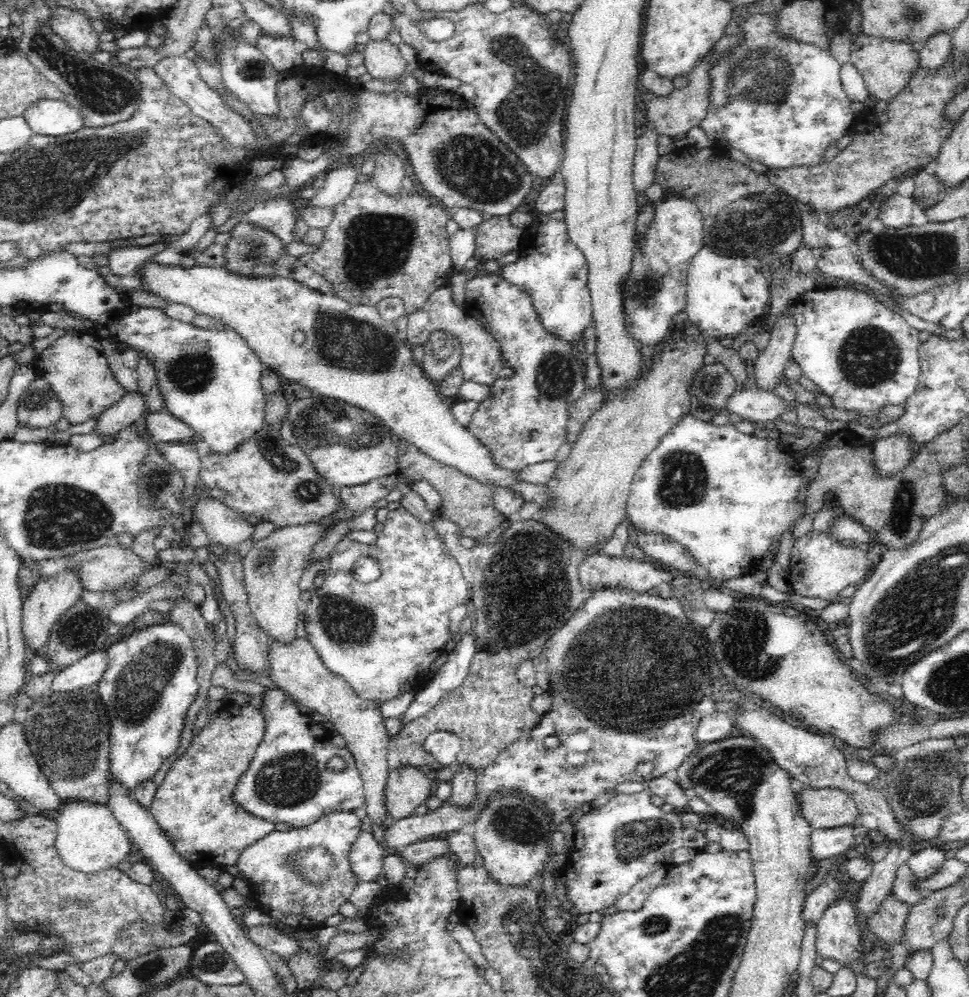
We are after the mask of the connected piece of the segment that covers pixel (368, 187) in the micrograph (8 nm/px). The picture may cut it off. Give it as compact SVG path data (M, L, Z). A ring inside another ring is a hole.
M371 180L357 182L354 185L352 192L346 198L343 198L342 202L339 202L335 206L333 219L324 229L322 246L312 253L301 256L301 260L306 263L308 268L332 281L332 283L334 283L334 287L336 287L336 295L346 299L346 301L352 303L366 303L368 306L376 307L376 304L378 304L380 300L390 298L390 296L396 296L396 298L402 298L404 301L405 315L407 316L408 314L412 314L414 310L418 310L418 308L420 308L428 300L428 295L431 292L434 292L434 290L440 288L442 285L449 285L449 278L456 272L448 246L448 221L447 207L436 202L428 194L422 196L421 193L418 194L418 191L410 194L408 190L404 190L402 188L395 195L390 195L390 193L386 193L386 191L378 189Z

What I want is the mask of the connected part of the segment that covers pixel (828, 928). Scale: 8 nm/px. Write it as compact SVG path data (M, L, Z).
M840 900L834 906L830 906L817 921L817 955L822 956L824 960L834 960L836 964L840 964L841 968L849 970L856 979L868 976L865 955L862 954L862 936L854 903Z

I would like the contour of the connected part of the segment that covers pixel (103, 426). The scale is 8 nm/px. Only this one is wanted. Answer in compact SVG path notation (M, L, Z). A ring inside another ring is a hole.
M129 392L120 402L113 404L98 417L93 433L96 436L117 436L119 432L131 427L140 418L143 411L143 399L140 392Z

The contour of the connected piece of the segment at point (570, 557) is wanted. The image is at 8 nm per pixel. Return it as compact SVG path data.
M437 509L434 512L432 526L441 537L448 552L461 566L464 578L471 584L471 598L474 602L475 616L471 629L476 634L476 652L470 663L467 675L460 686L448 691L439 701L424 714L418 715L404 723L396 736L389 738L387 750L387 769L389 772L398 769L419 768L432 762L425 752L425 738L433 732L452 732L461 738L461 751L457 760L466 763L475 770L482 769L498 756L501 750L516 742L523 734L529 732L543 715L532 709L534 693L531 688L522 686L515 675L518 665L525 660L532 661L544 650L546 641L573 615L573 612L586 602L591 592L580 582L579 566L583 560L581 550L573 550L557 534L551 532L533 519L515 517L512 526L499 533L494 546L476 546L466 548L460 543L461 534L458 527L448 520Z

